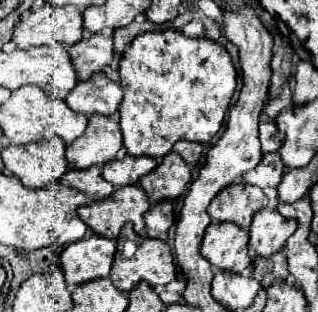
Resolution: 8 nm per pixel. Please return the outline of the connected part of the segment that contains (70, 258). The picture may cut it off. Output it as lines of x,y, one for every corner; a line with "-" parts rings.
93,234
79,242
69,244
61,252
61,268
69,288
83,282
109,276
115,256
115,240

